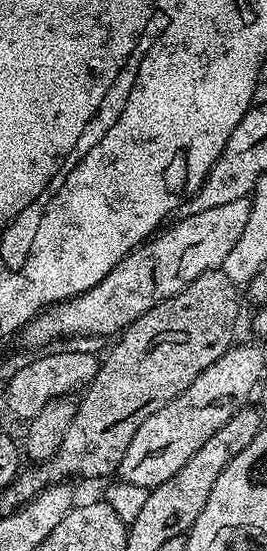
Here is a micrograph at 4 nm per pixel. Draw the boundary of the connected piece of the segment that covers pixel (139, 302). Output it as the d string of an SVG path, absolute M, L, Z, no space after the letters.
M248 199L236 200L227 202L227 206L215 206L215 210L182 215L178 224L170 223L160 234L124 256L111 270L111 274L103 278L103 282L40 312L21 329L19 339L29 348L44 349L56 345L53 343L64 336L99 338L120 333L131 322L135 322L135 318L151 310L151 306L182 292L191 282L195 282L195 278L199 278L199 274L220 269L227 254L231 254L231 246L239 242L243 226L247 226L249 206Z

